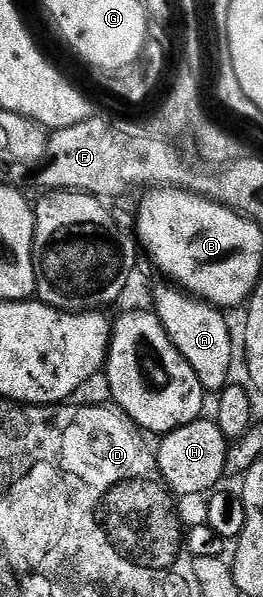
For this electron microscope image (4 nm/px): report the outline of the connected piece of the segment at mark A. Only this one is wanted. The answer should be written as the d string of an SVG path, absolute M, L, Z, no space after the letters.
M164 284L156 290L156 306L154 312L160 323L166 328L170 340L182 352L182 356L194 368L200 377L205 391L219 392L229 385L232 374L232 330L217 307L211 302L203 301L183 290L175 284Z

